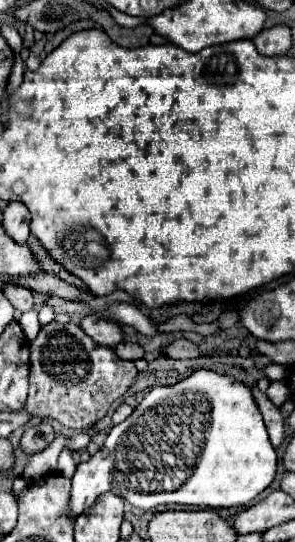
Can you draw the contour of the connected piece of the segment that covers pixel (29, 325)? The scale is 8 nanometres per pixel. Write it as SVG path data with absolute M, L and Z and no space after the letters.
M33 307L29 313L23 313L23 317L19 319L23 331L25 331L25 337L28 341L35 339L40 329L42 328L38 319L39 307Z

